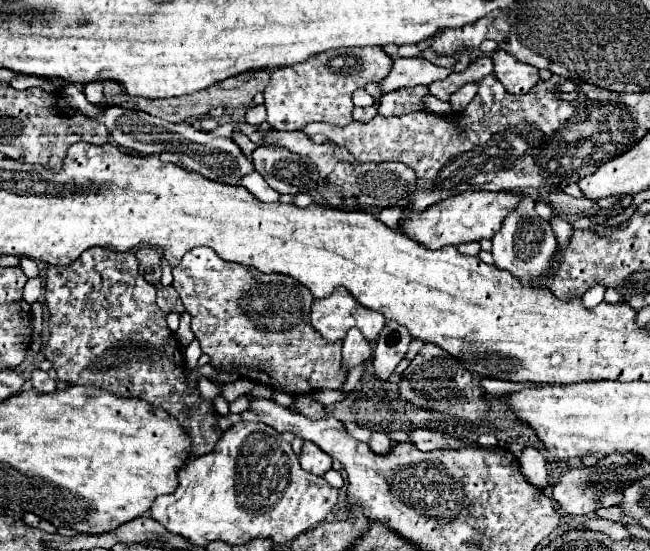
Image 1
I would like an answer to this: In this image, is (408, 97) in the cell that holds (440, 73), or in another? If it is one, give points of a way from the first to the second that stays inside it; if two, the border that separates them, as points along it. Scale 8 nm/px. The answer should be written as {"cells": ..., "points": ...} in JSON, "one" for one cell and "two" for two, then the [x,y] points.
{"cells":"two","points":[[382,95],[389,95],[391,92],[396,92],[401,88],[412,88],[420,85],[429,86]]}

